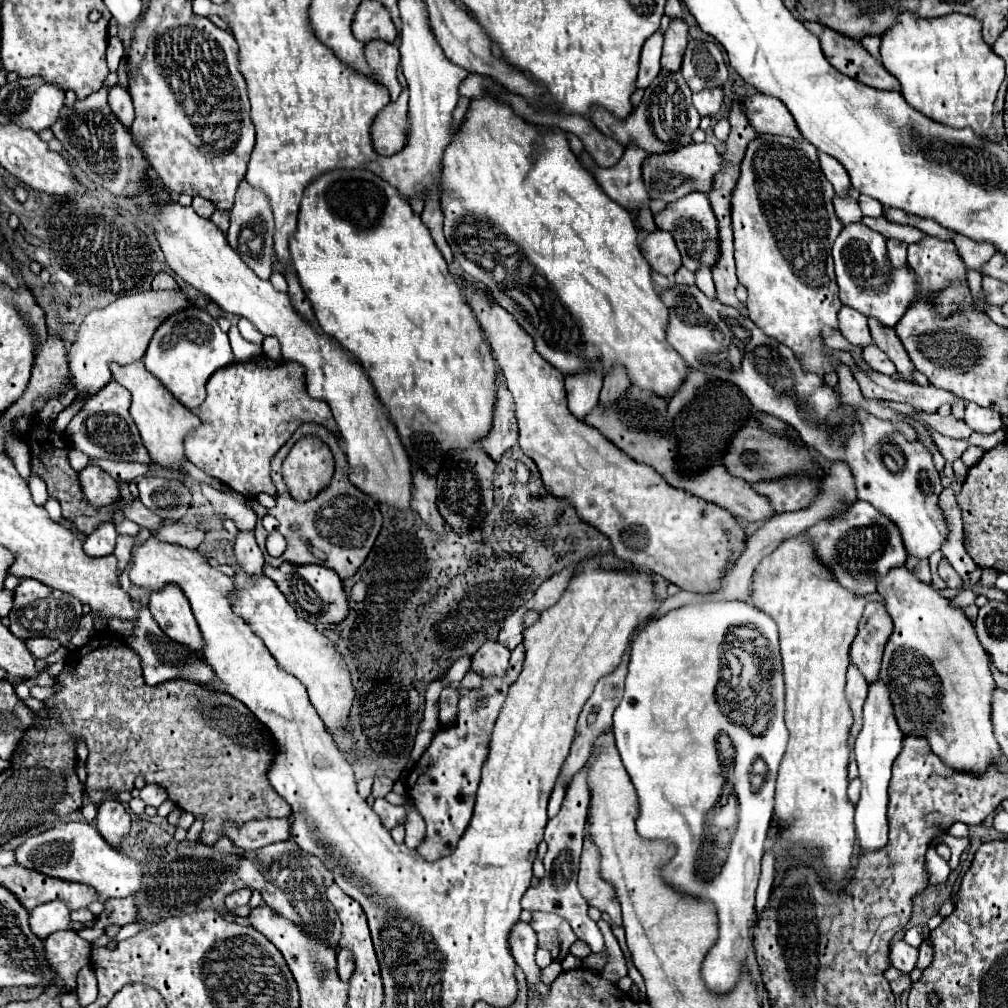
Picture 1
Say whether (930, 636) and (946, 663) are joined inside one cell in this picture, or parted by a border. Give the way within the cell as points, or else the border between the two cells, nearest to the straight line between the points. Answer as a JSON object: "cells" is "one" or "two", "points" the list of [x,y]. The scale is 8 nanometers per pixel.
{"cells":"one","points":[[949,647]]}

